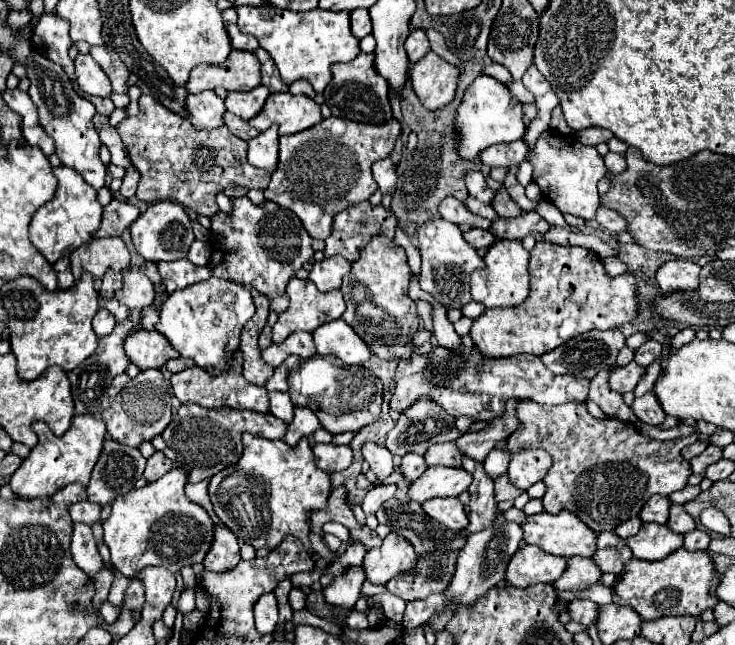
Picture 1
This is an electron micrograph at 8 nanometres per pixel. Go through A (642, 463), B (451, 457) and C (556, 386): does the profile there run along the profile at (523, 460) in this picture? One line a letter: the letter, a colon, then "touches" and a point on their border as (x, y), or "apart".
A: touches (544, 451)
B: apart
C: apart

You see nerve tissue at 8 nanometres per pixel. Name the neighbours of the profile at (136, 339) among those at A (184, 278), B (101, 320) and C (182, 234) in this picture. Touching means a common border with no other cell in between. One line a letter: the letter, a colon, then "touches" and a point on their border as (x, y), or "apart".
A: apart
B: apart
C: apart

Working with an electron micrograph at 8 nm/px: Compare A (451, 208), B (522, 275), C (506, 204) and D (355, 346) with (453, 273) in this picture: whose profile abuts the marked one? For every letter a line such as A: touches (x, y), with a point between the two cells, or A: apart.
A: touches (449, 220)
B: touches (471, 273)
C: apart
D: apart

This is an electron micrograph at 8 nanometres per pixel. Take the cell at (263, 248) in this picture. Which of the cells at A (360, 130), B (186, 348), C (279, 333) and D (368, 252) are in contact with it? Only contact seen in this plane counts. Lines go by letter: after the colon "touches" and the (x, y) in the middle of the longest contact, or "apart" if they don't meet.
A: touches (294, 213)
B: touches (234, 281)
C: touches (287, 295)
D: apart

